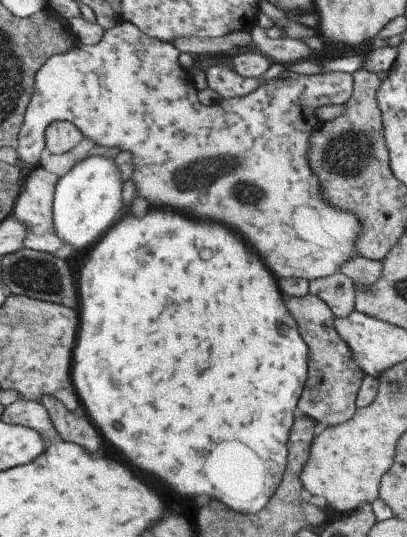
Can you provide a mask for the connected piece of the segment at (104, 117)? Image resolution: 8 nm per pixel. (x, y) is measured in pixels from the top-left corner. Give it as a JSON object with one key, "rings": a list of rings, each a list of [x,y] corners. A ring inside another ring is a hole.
{"rings":[[[126,20],[121,21],[116,27],[107,30],[100,44],[92,46],[77,45],[66,54],[53,56],[50,61],[45,62],[36,78],[34,98],[31,100],[30,106],[26,109],[25,122],[22,127],[22,133],[19,134],[19,146],[16,152],[18,160],[31,166],[39,167],[41,162],[41,154],[46,148],[47,128],[54,124],[55,121],[68,121],[74,123],[87,138],[97,140],[95,144],[103,144],[103,146],[119,146],[123,150],[131,150],[135,154],[135,164],[137,170],[133,174],[133,182],[135,182],[135,196],[139,196],[147,200],[150,208],[155,204],[157,206],[173,206],[185,212],[191,212],[193,216],[199,218],[207,218],[207,220],[217,220],[223,222],[227,226],[233,226],[237,230],[241,230],[251,244],[259,250],[259,254],[263,256],[263,260],[267,260],[267,264],[271,266],[271,270],[275,272],[277,278],[305,278],[305,280],[315,280],[315,278],[331,277],[338,273],[339,264],[347,262],[354,252],[354,243],[359,235],[358,218],[349,210],[341,210],[337,206],[329,206],[323,200],[323,186],[319,182],[319,178],[315,176],[313,168],[310,166],[310,159],[307,154],[311,153],[311,134],[314,134],[321,125],[317,118],[317,112],[321,106],[329,106],[331,104],[344,104],[350,101],[351,97],[351,76],[345,72],[328,72],[312,76],[303,76],[303,74],[295,74],[291,70],[282,72],[281,78],[259,86],[255,92],[247,94],[243,97],[235,97],[224,99],[221,102],[215,102],[210,106],[205,106],[199,102],[197,98],[198,90],[188,70],[184,69],[179,62],[179,50],[162,39],[152,38],[150,35],[142,32],[135,24]]]}

